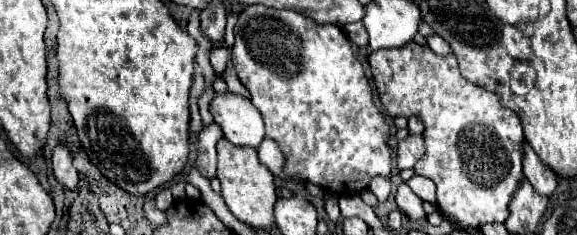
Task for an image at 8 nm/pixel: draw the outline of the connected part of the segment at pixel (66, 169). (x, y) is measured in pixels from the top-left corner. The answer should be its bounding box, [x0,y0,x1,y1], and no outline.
[53,144,79,190]

